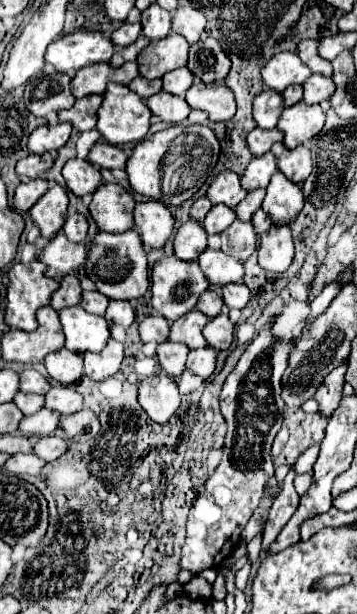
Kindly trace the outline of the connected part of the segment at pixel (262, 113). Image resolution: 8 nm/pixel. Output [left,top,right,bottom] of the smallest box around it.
[253,89,283,129]

